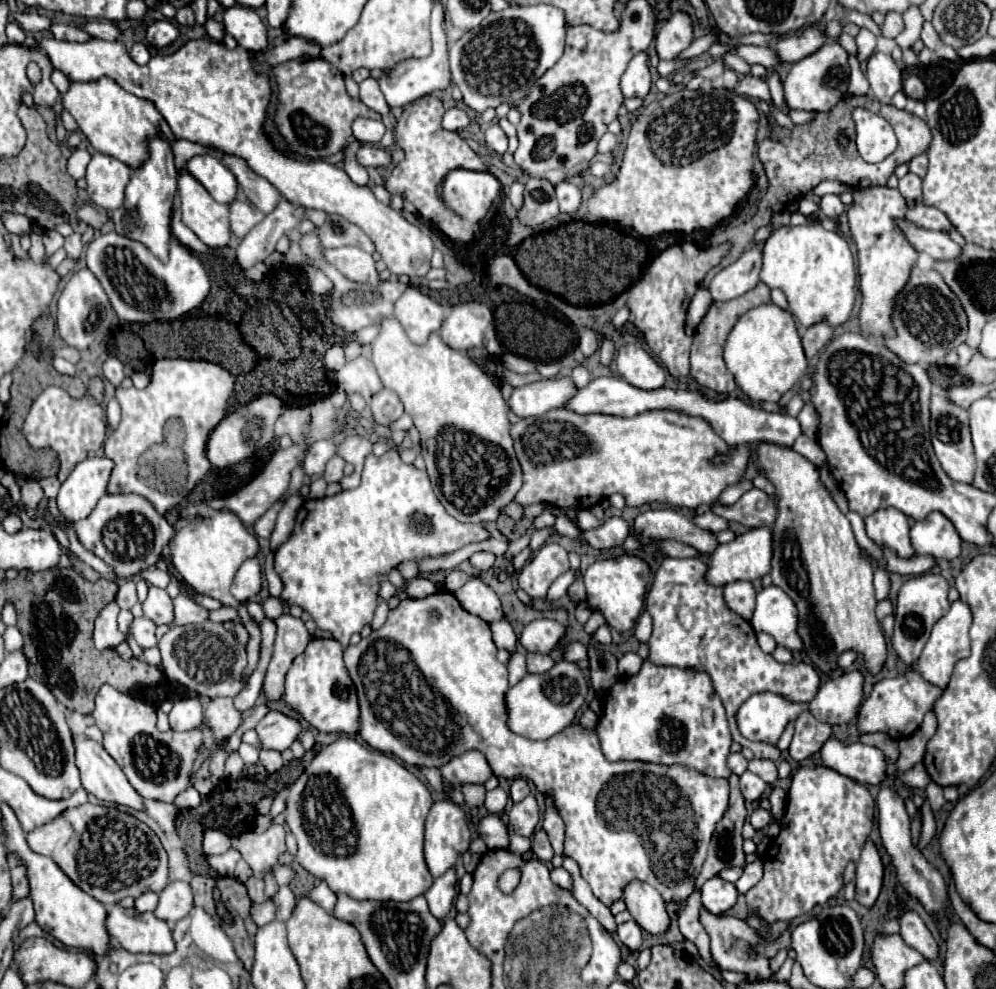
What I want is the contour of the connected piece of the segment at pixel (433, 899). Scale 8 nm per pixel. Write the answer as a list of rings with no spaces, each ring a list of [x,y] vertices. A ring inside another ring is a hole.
[[[450,867],[444,875],[436,877],[432,887],[424,893],[434,917],[444,919],[446,913],[450,911],[452,901],[456,897],[456,881],[458,881],[456,879],[456,867]]]

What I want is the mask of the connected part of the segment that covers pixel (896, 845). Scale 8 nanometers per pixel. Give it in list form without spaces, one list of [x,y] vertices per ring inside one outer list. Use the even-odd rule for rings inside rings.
[[[884,787],[884,789],[878,791],[876,805],[878,805],[878,829],[880,829],[880,835],[882,835],[884,847],[886,847],[888,855],[892,857],[892,863],[896,867],[898,881],[900,881],[902,889],[908,893],[908,897],[916,897],[926,907],[928,913],[946,915],[948,911],[946,911],[946,883],[944,883],[944,877],[912,845],[910,819],[908,819],[908,813],[904,809],[904,799],[894,789]]]

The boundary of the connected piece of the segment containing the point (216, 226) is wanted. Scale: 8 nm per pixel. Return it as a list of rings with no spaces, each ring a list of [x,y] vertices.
[[[182,169],[178,177],[178,193],[182,201],[182,223],[210,247],[228,245],[228,205],[216,203],[210,193],[202,189],[202,183],[186,169]]]

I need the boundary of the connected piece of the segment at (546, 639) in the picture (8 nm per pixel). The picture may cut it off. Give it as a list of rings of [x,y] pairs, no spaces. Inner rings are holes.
[[[536,619],[528,623],[520,635],[520,643],[526,647],[526,651],[536,653],[550,653],[556,649],[556,645],[566,635],[566,627],[552,619]]]

